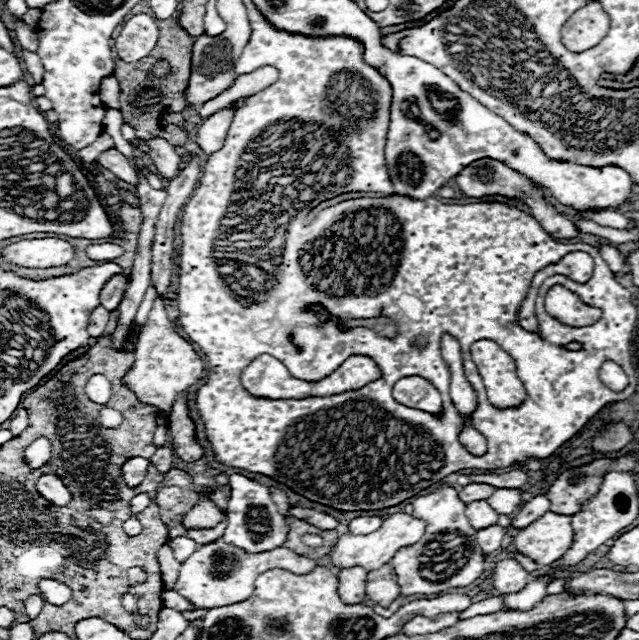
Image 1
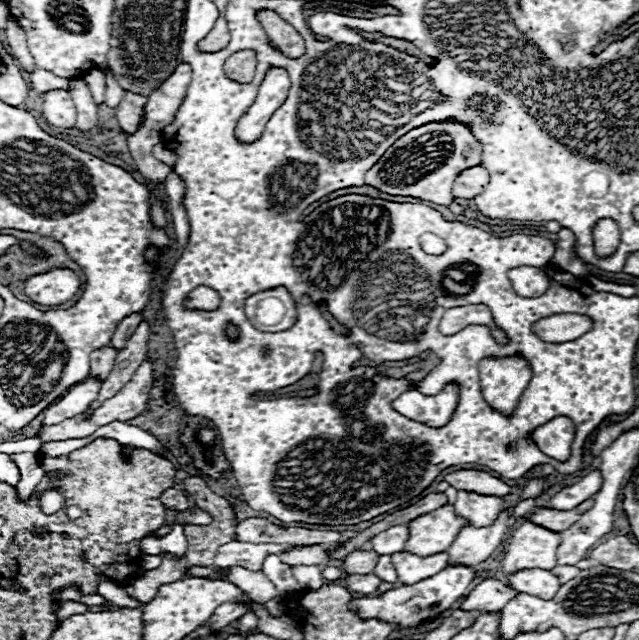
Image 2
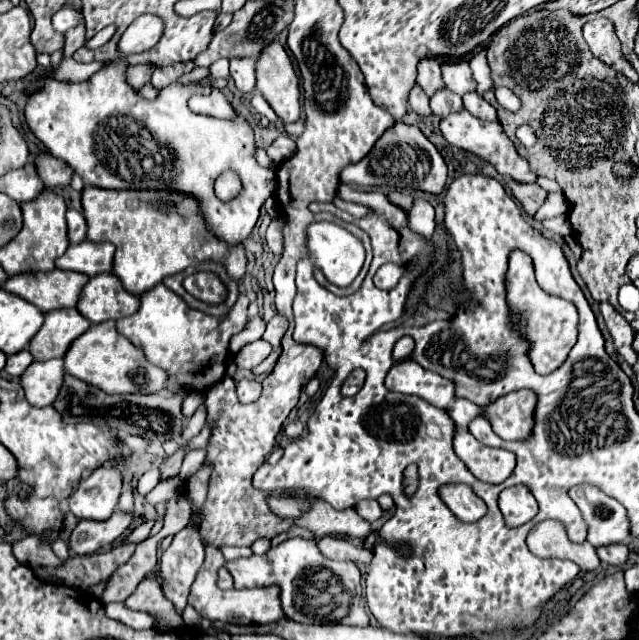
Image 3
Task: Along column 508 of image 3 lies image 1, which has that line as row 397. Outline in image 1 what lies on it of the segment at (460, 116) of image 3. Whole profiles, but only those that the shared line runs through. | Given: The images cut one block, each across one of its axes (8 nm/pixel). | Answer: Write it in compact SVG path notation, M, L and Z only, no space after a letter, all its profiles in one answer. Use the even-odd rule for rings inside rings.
M156 298L138 340L134 368L126 374L124 382L128 384L130 390L136 392L140 402L152 404L162 414L168 414L172 410L176 396L188 390L190 386L198 384L202 380L202 374L204 374L204 360L198 356L198 352L192 348L190 342L186 342L180 334L170 330L166 308L162 300Z

